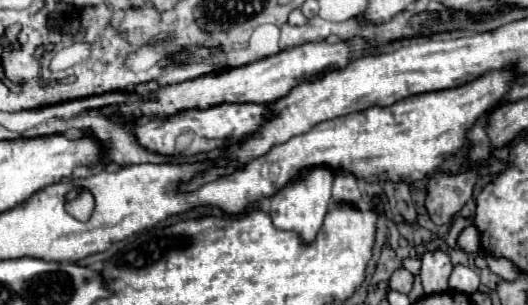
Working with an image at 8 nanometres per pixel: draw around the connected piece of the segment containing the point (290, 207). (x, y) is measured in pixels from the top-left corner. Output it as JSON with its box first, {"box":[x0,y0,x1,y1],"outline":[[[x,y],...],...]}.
{"box":[271,167,333,245],"outline":[[[315,167],[309,173],[305,173],[303,177],[299,177],[299,181],[293,181],[291,185],[283,187],[279,193],[275,193],[271,197],[271,219],[273,225],[277,229],[285,229],[285,231],[295,231],[301,239],[303,245],[309,245],[315,241],[321,223],[329,211],[329,203],[331,203],[331,185],[333,185],[333,173],[327,167]]]}

